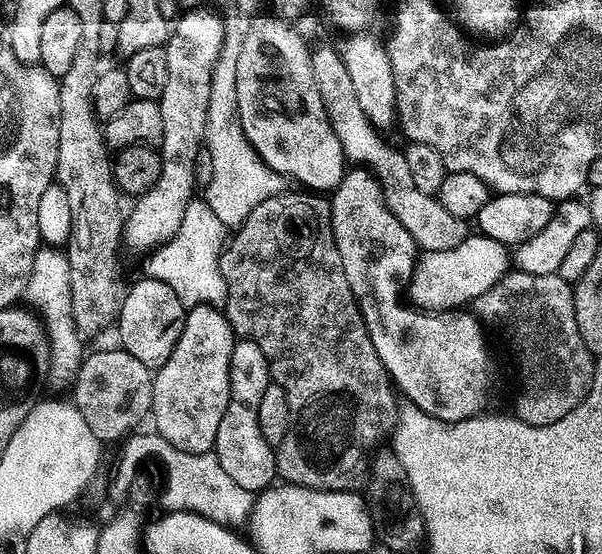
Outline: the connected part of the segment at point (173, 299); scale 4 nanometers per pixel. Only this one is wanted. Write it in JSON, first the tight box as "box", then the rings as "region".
{"box":[118,276,186,372],"region":[[[140,276],[136,283],[127,287],[124,303],[120,309],[118,327],[120,326],[119,345],[134,360],[146,364],[153,372],[159,370],[166,360],[170,360],[170,352],[174,352],[174,344],[178,344],[178,336],[182,336],[186,308],[182,300],[178,300],[174,288],[170,284],[162,284],[162,280]]]}

